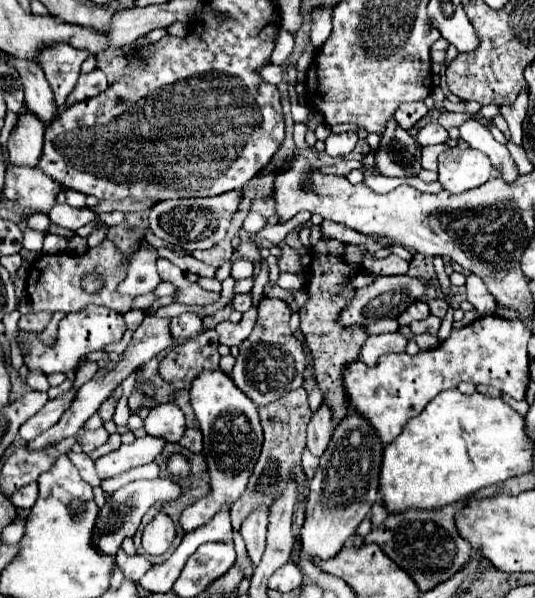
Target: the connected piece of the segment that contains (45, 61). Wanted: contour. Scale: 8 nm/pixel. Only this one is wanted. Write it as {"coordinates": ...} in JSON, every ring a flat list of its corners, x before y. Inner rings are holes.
{"coordinates":[[54,44,40,54,38,64,46,74,50,88,54,90,54,100,58,106,64,104,64,100,76,86,80,66,88,56,90,56,88,50,76,50,68,44]]}

